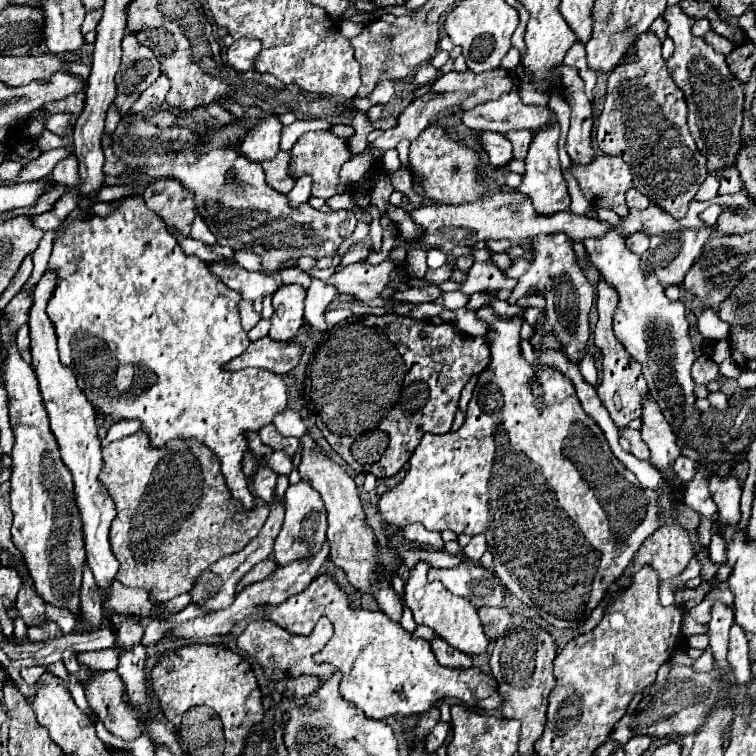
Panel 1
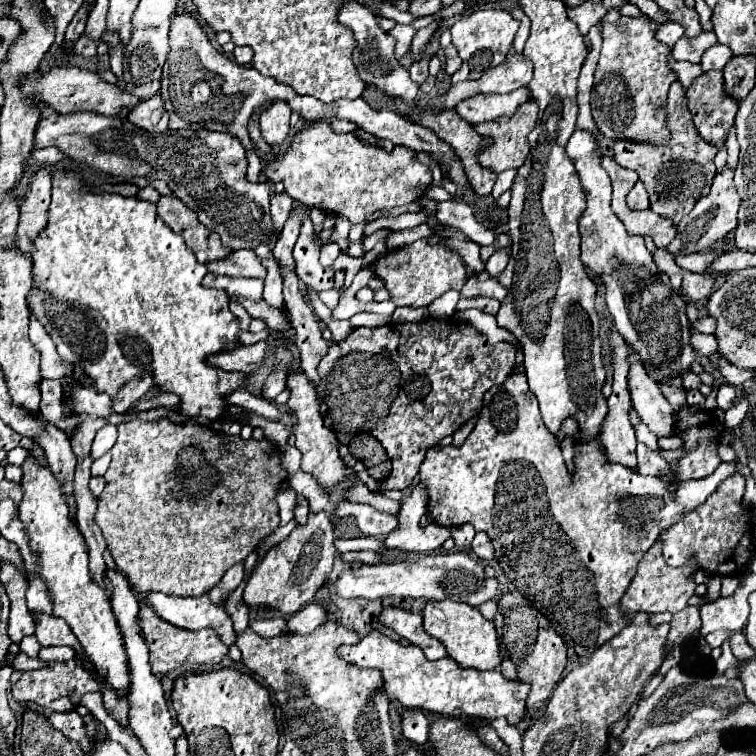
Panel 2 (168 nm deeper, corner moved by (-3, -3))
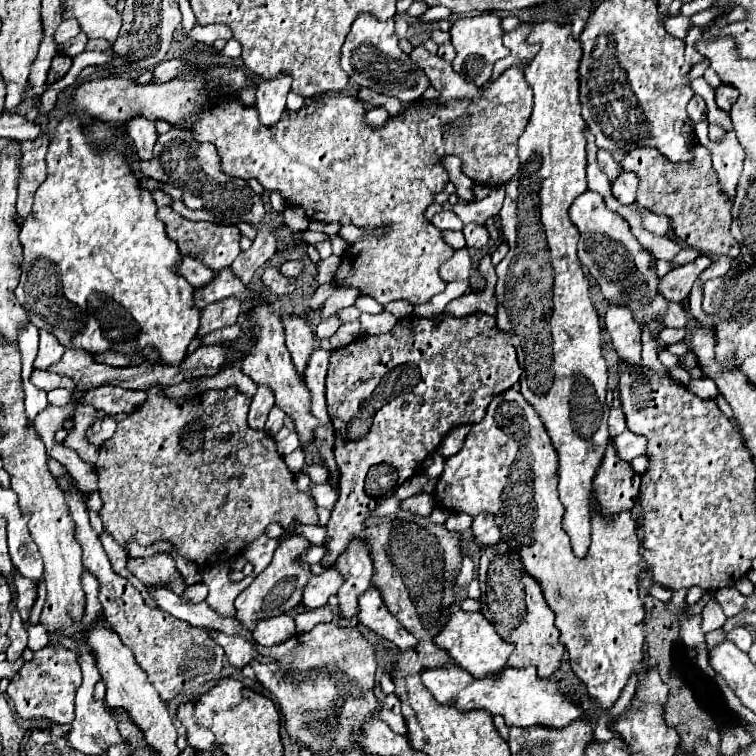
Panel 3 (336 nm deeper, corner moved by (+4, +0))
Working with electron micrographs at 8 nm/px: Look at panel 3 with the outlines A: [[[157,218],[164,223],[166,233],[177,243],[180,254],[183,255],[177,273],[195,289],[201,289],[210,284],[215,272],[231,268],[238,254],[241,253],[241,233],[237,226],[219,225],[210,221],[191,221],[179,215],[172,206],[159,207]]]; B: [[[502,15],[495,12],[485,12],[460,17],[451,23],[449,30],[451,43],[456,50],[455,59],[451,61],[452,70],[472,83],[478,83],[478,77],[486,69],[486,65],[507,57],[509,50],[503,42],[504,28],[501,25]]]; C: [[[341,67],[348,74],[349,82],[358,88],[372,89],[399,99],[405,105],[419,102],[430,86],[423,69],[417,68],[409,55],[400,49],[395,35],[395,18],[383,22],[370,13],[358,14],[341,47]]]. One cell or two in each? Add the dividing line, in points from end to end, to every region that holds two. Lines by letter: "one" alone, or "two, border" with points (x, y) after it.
A: two, border (183, 256), (187, 255), (196, 258), (214, 272)
B: one
C: one

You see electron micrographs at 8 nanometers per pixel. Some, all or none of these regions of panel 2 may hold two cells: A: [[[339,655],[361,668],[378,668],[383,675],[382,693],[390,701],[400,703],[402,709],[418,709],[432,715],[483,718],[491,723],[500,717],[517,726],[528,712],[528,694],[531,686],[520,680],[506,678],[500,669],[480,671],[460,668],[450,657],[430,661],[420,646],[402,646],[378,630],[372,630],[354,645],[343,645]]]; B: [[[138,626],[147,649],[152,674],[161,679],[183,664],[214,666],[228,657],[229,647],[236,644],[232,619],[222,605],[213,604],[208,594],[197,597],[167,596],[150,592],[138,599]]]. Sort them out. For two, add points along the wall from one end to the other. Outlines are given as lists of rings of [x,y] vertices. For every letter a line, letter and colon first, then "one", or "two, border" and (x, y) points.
A: one
B: two, border (142, 598), (160, 617), (172, 625), (190, 630), (210, 628), (228, 647)

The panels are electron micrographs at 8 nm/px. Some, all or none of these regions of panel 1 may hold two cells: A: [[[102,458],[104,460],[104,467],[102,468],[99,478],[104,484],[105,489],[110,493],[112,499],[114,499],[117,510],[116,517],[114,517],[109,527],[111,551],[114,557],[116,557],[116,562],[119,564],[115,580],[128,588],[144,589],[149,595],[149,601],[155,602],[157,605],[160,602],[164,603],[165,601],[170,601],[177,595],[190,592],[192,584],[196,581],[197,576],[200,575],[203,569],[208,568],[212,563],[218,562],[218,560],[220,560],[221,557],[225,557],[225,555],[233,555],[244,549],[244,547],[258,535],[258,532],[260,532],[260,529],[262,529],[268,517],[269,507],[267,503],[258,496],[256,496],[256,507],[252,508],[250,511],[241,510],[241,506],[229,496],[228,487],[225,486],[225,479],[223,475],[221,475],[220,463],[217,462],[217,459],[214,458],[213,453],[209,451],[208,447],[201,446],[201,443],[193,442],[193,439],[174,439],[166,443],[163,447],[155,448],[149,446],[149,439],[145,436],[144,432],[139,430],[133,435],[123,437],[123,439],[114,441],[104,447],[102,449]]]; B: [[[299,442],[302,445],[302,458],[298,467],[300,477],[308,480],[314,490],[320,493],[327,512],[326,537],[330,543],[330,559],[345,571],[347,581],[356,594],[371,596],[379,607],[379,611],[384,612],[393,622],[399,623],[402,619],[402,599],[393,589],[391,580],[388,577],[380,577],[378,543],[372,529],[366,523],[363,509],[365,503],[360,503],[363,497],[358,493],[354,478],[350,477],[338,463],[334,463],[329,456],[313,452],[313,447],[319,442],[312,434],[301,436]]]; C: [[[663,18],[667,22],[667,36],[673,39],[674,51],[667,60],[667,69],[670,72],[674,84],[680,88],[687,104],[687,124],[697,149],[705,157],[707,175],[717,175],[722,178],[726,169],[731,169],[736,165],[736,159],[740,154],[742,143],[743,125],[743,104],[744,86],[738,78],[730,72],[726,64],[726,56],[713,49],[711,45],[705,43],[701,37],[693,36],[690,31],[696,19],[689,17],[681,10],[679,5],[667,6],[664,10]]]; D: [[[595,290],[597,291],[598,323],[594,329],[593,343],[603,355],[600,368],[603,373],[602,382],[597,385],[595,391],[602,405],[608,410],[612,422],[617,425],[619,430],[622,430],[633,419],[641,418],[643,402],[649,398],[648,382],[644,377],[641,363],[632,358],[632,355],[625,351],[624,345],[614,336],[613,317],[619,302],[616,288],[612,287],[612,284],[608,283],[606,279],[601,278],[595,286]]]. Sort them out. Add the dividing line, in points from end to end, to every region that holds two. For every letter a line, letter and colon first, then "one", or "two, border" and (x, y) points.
A: one
B: one
C: one
D: one

